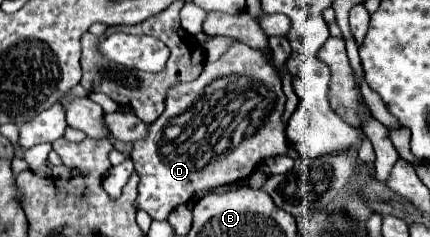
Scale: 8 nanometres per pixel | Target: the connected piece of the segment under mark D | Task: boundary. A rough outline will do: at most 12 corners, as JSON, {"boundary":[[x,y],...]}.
{"boundary":[[233,43],[171,87],[131,153],[137,207],[287,155],[267,55]]}

